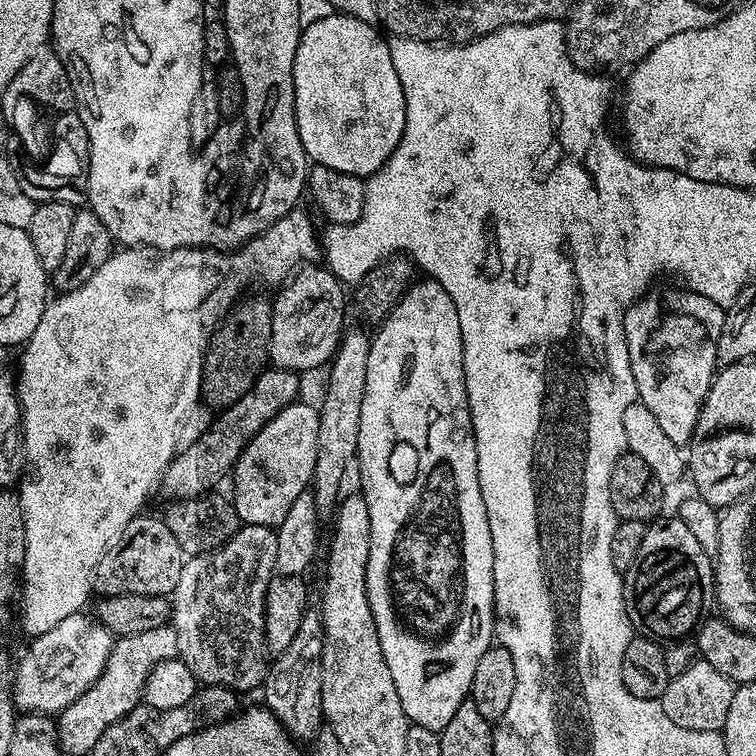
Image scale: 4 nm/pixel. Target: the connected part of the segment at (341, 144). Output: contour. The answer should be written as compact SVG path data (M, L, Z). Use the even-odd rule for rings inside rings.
M330 14L321 20L316 20L312 25L305 27L300 33L298 50L294 54L294 98L296 99L296 125L298 138L302 138L304 153L312 164L321 164L330 170L338 170L342 174L367 178L373 176L384 163L394 154L402 134L406 130L406 98L402 94L402 82L398 82L398 74L394 71L394 62L390 59L387 39L379 36L373 25L360 21L352 15Z

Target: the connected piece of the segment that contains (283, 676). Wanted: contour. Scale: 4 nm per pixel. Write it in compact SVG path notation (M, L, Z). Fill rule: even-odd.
M309 606L302 614L298 634L290 646L269 663L268 677L262 685L263 703L278 718L289 736L297 742L308 742L325 723L322 706L322 646L324 645L324 617L321 609Z

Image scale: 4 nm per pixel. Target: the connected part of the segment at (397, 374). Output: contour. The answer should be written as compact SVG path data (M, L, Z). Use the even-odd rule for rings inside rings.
M431 278L420 279L417 279L409 287L408 291L399 300L399 303L392 308L388 318L375 329L376 336L374 332L374 335L371 337L370 358L366 358L366 394L362 398L362 422L358 422L358 450L356 451L356 460L358 461L358 468L360 464L360 484L364 487L361 489L363 496L366 498L366 510L370 510L370 558L366 562L366 594L370 602L370 610L374 614L374 626L378 630L378 642L382 642L382 658L386 658L386 666L390 670L390 678L394 678L394 686L398 690L398 698L402 702L402 710L408 715L409 721L412 724L426 726L430 730L439 732L440 729L446 726L446 722L450 722L450 718L454 718L454 713L458 710L458 706L462 706L462 702L469 699L472 683L474 682L474 670L478 670L478 661L482 659L482 654L486 654L486 650L493 647L494 644L494 633L496 630L494 546L490 538L490 522L486 518L486 502L482 502L482 490L478 482L478 450L476 449L476 439L474 438L474 430L472 429L472 415L470 414L468 395L466 394L466 382L464 381L464 347L462 346L462 334L458 326L458 310L454 306L450 294L446 294L446 290L442 290L442 286L438 281Z

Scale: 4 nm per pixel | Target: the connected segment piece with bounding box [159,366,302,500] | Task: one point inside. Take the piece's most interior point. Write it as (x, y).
(195, 471)

